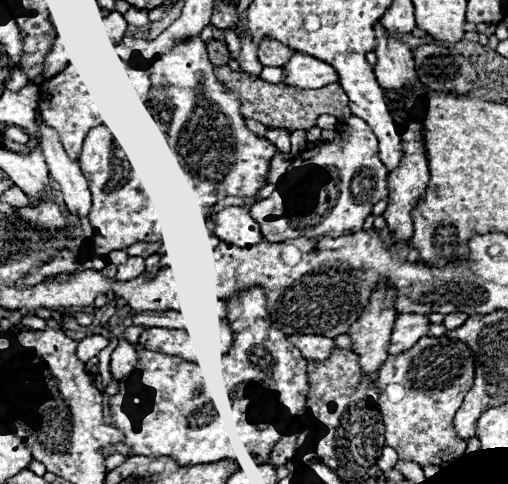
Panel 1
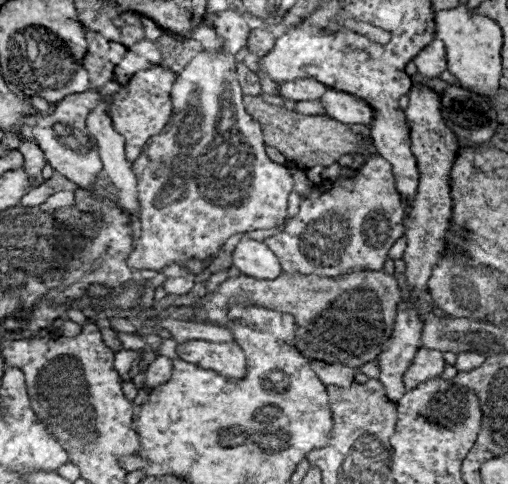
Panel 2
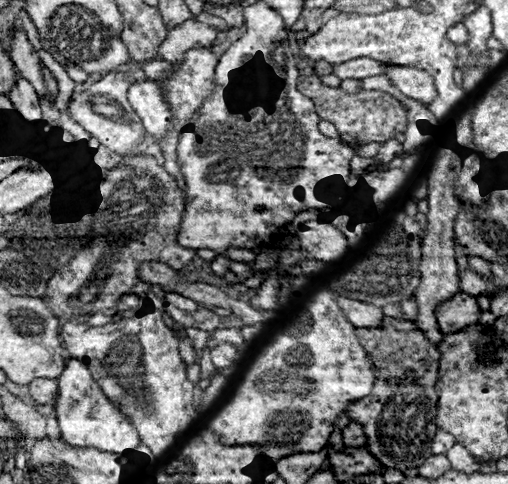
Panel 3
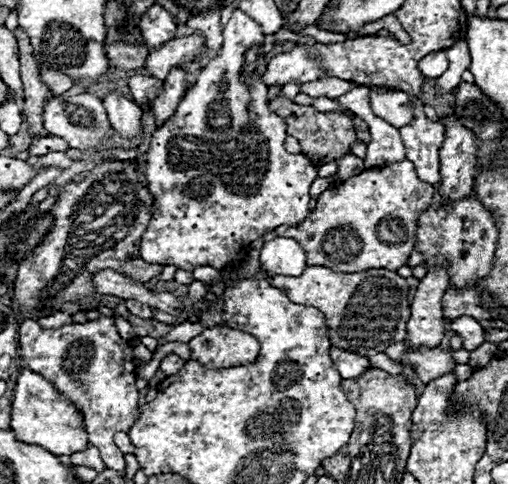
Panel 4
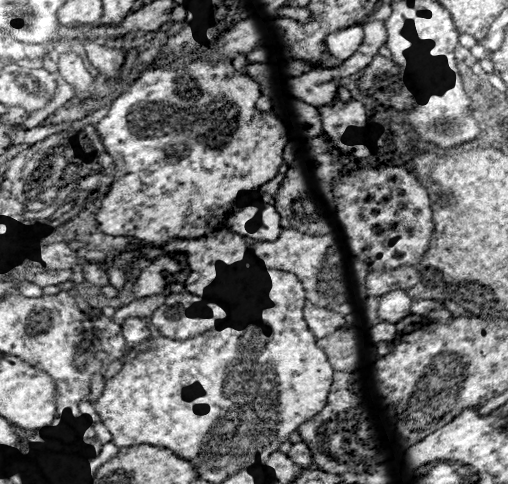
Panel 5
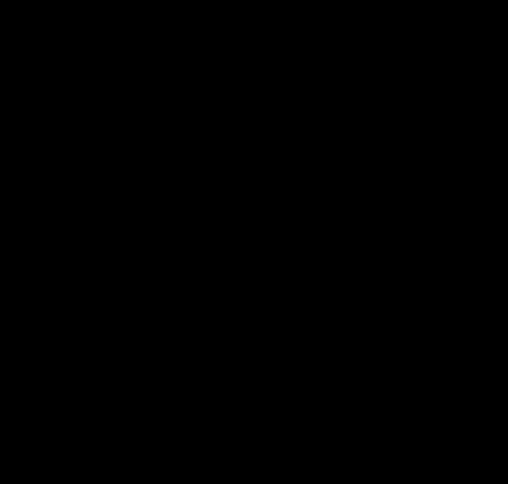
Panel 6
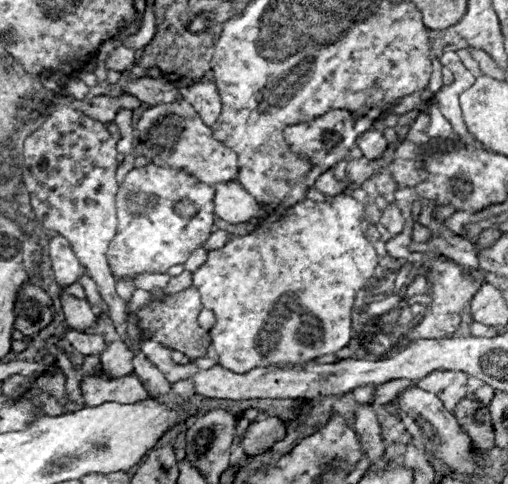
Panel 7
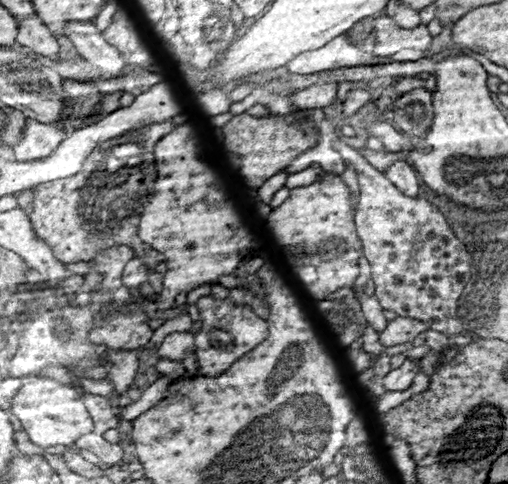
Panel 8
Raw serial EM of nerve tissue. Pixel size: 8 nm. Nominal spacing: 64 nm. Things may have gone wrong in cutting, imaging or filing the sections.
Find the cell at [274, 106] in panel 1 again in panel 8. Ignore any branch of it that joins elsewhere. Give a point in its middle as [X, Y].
[271, 144]

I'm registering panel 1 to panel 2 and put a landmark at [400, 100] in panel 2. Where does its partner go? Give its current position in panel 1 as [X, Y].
[370, 59]

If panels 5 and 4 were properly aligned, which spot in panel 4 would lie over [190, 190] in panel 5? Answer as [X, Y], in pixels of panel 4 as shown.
[217, 226]

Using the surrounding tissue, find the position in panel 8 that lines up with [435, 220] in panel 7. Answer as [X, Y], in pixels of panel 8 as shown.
[87, 295]

